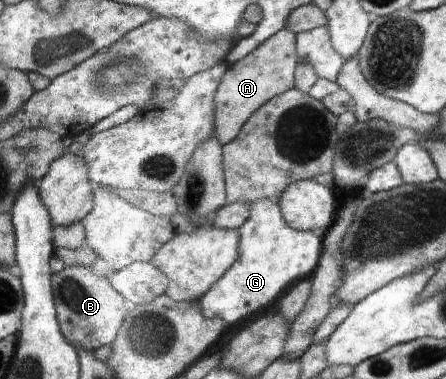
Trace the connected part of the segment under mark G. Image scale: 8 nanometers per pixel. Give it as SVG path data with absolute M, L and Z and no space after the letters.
M270 199L250 202L249 218L239 227L240 246L237 264L232 264L233 268L229 272L225 271L225 280L218 280L217 286L212 286L207 294L199 300L201 310L206 317L220 316L225 319L230 326L243 320L251 310L261 310L273 304L287 286L293 286L301 279L311 278L315 266L319 266L319 256L321 256L321 240L311 234L294 229L284 219L283 209L278 202Z

